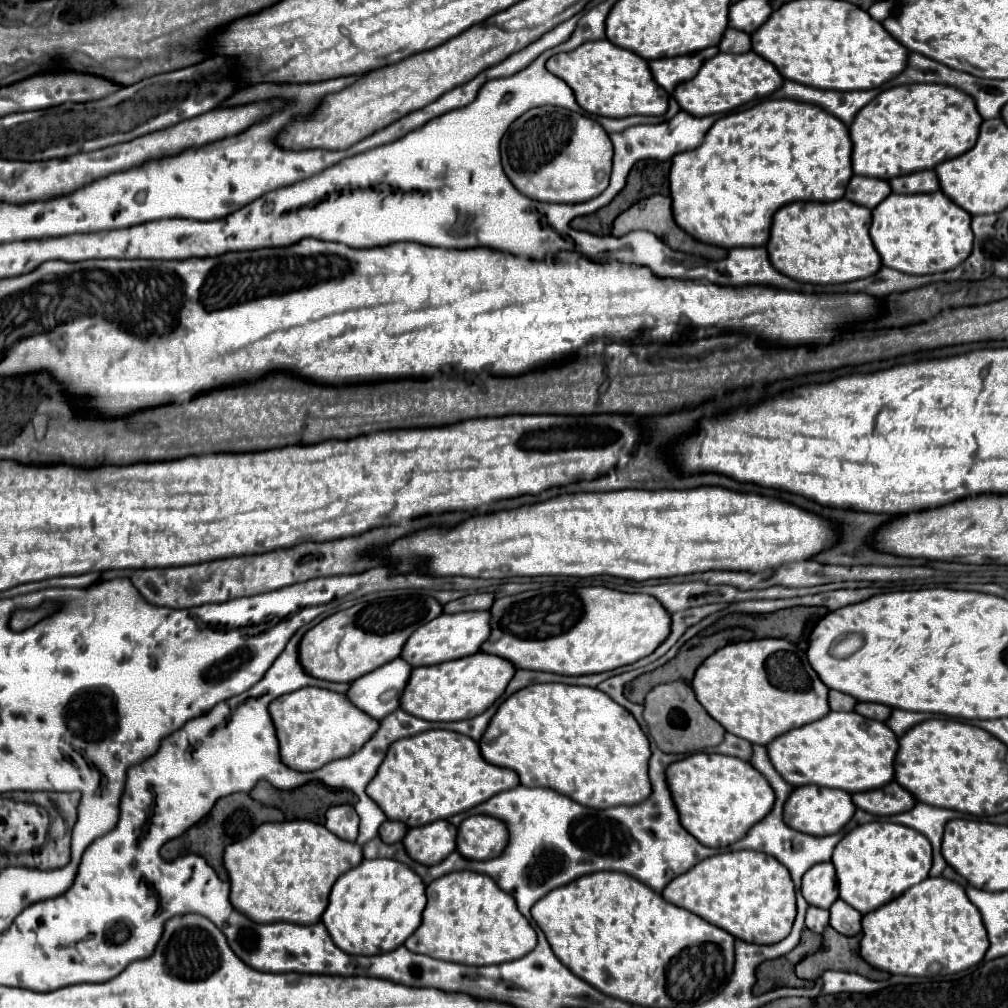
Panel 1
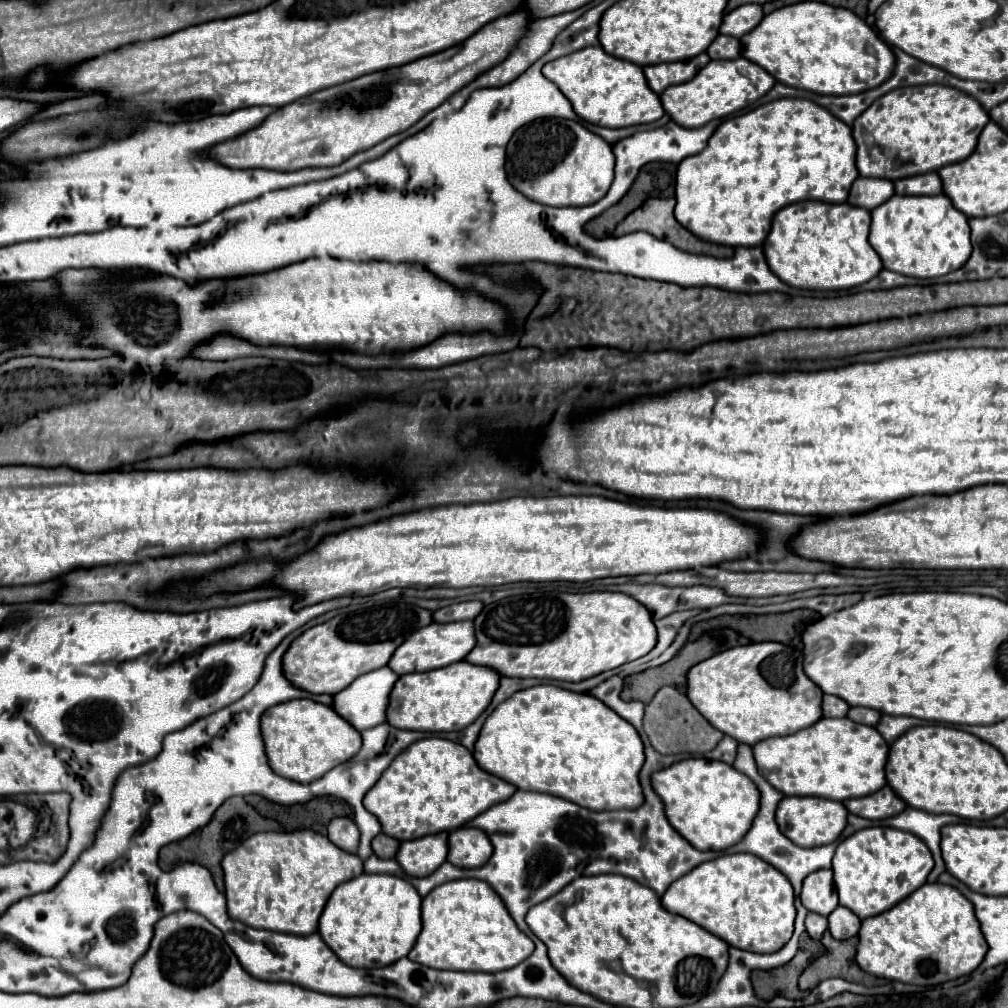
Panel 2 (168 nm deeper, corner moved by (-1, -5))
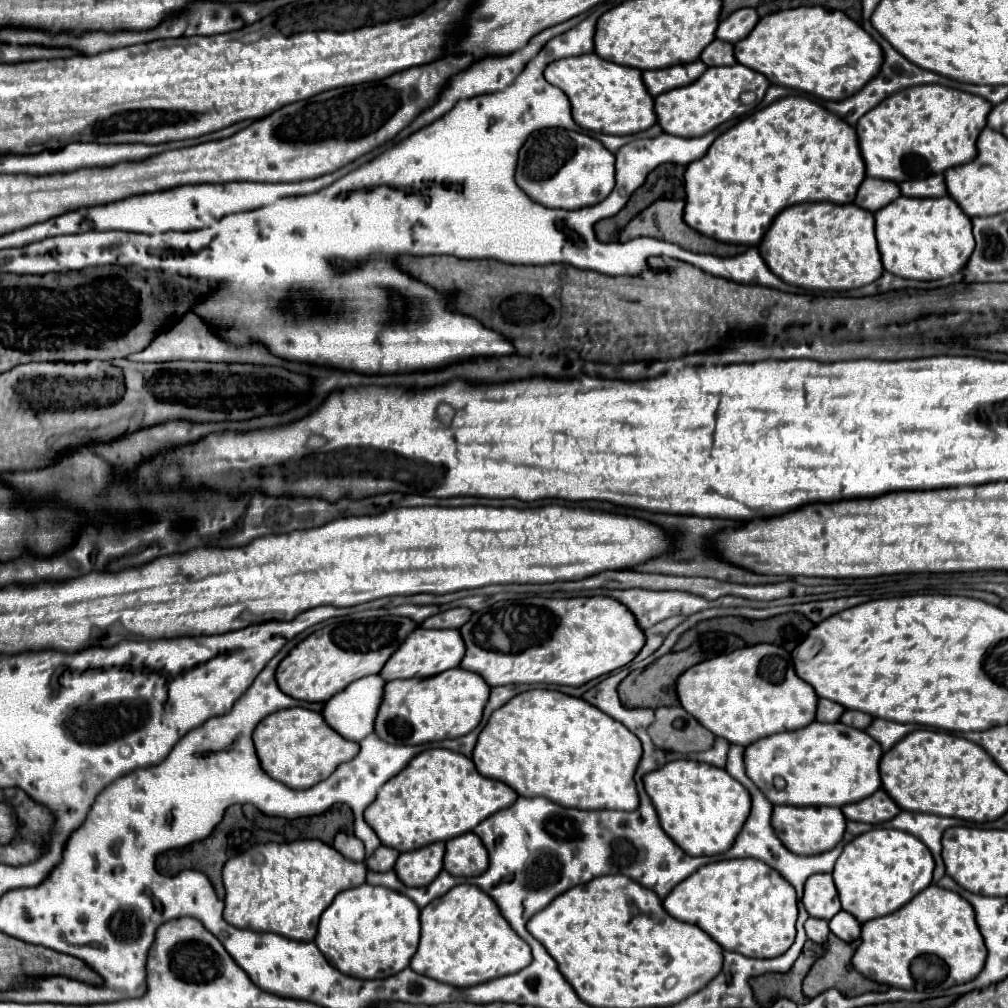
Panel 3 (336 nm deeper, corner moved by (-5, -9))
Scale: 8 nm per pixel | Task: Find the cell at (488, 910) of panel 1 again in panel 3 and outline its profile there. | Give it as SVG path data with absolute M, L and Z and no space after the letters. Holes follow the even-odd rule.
M460 884L446 896L432 900L422 910L422 936L410 968L450 986L476 986L492 978L508 976L526 968L532 960L530 946L510 928L498 906L478 886Z

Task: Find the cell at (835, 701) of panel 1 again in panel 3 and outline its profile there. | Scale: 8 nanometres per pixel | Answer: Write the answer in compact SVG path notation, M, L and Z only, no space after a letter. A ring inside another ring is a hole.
M818 700L818 710L816 710L816 720L818 722L836 722L840 718L840 714L844 712L844 708L832 700Z

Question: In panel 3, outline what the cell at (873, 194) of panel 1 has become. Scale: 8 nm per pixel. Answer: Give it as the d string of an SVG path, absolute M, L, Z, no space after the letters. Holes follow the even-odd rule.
M866 178L856 194L854 204L876 212L880 208L884 208L886 204L890 204L890 200L896 200L900 196L900 188L896 182L890 180L880 180L880 178Z

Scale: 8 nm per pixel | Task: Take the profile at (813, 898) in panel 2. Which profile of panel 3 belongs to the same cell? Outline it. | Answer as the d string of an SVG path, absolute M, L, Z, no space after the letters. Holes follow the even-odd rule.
M832 874L810 876L810 880L806 880L806 886L804 886L802 904L806 906L806 912L814 918L830 920L832 916L836 916L838 910L842 908L840 908L840 900L838 900Z

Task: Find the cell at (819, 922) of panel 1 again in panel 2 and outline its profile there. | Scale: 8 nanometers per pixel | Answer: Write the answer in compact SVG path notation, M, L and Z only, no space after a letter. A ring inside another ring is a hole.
M808 912L808 916L806 916L806 932L810 934L810 938L820 940L822 934L826 932L826 928L828 928L828 920L824 916Z

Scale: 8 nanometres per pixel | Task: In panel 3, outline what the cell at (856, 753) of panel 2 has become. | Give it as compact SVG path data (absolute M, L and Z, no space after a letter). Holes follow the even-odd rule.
M812 722L806 728L792 730L792 732L778 732L766 736L762 740L752 742L744 750L744 766L746 776L758 786L758 790L776 806L776 804L790 804L790 806L844 806L862 800L880 788L880 774L878 764L882 758L882 748L864 730L846 726L842 722L822 724Z

